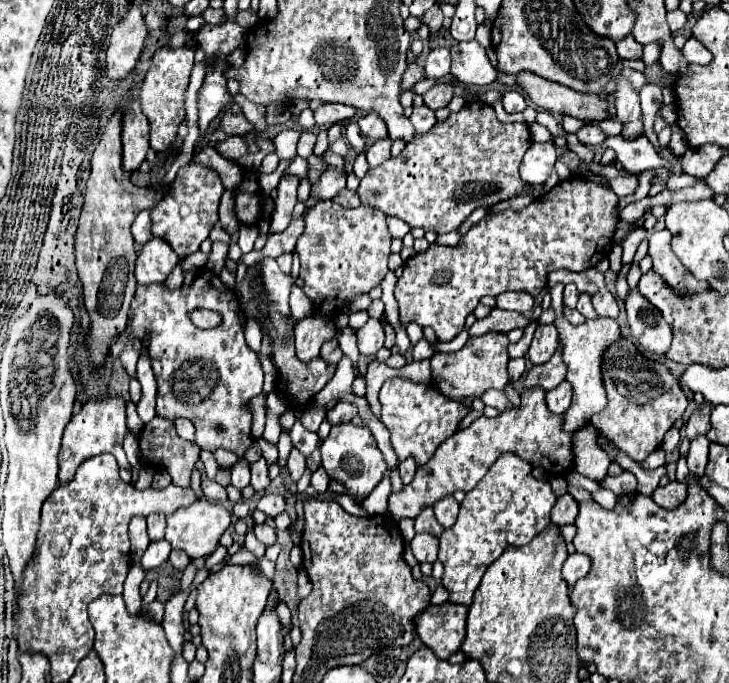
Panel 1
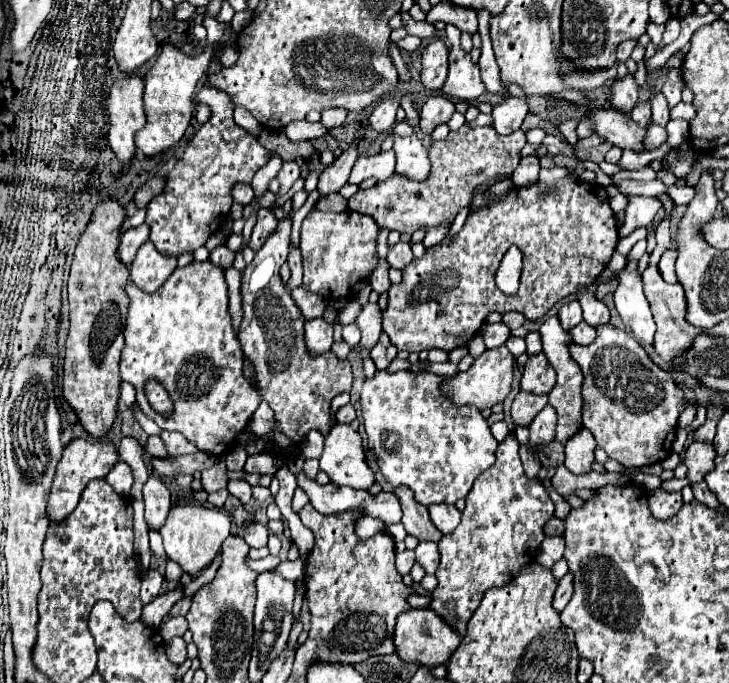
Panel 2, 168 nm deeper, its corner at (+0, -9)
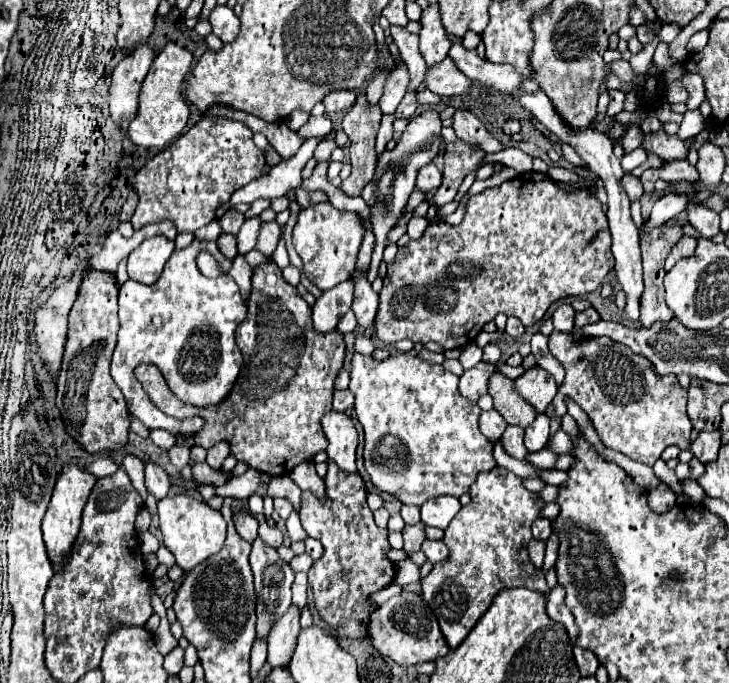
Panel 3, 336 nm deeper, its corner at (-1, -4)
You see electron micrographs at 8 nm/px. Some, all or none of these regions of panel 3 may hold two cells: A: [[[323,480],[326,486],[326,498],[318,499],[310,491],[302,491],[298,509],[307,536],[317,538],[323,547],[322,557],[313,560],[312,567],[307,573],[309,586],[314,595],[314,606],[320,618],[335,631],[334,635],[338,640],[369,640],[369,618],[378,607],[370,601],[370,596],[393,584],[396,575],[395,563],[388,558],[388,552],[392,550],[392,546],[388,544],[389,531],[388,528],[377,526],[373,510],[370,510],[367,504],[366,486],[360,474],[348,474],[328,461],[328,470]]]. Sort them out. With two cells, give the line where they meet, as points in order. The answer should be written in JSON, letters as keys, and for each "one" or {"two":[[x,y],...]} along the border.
{"A":"one"}

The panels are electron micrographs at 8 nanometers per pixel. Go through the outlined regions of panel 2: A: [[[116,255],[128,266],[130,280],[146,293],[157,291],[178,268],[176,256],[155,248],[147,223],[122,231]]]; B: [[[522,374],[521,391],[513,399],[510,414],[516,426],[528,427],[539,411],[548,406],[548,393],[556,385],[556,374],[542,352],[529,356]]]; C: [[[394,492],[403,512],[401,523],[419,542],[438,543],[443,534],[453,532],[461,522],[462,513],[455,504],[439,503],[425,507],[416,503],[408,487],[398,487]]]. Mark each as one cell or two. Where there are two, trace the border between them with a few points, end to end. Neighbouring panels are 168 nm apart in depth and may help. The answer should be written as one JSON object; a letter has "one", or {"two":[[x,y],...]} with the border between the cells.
{"A":{"two":[[149,238],[137,249],[128,266]]},"B":{"two":[[521,391],[534,394],[547,395]]},"C":{"two":[[428,507],[427,511],[430,521],[443,533]]}}

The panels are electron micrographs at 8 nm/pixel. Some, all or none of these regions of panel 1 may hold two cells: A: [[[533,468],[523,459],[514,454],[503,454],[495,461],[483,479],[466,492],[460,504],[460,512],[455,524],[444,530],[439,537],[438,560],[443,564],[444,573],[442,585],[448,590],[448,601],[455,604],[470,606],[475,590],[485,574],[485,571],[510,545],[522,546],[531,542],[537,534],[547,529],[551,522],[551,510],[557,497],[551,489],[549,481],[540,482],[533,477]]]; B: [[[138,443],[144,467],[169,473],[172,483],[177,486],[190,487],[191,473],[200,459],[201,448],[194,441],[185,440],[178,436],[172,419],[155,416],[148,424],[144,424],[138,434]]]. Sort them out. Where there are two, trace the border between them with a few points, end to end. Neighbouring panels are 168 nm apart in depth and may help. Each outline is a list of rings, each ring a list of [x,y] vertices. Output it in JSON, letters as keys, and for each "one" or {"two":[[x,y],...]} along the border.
{"A":"one","B":"one"}

